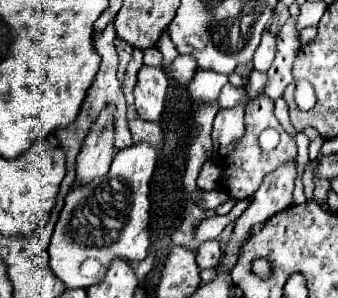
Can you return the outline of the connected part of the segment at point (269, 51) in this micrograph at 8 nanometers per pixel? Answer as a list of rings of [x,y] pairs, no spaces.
[[[264,31],[260,47],[256,49],[256,55],[254,55],[254,69],[256,71],[268,71],[270,69],[274,55],[276,55],[276,39],[271,33]]]

